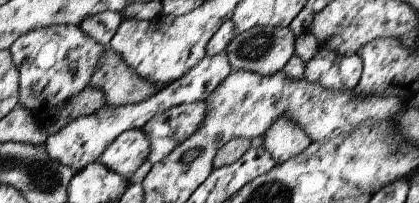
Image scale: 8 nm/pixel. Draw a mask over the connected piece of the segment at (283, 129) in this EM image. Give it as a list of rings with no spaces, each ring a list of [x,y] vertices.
[[[281,117],[263,133],[262,146],[269,151],[275,163],[281,163],[305,151],[311,142],[301,125]]]

